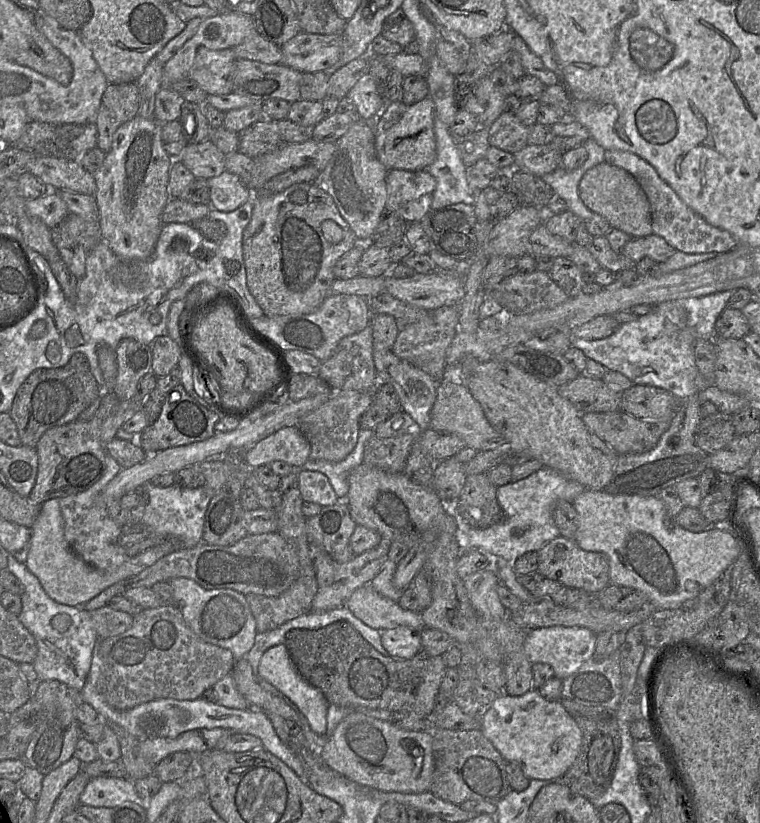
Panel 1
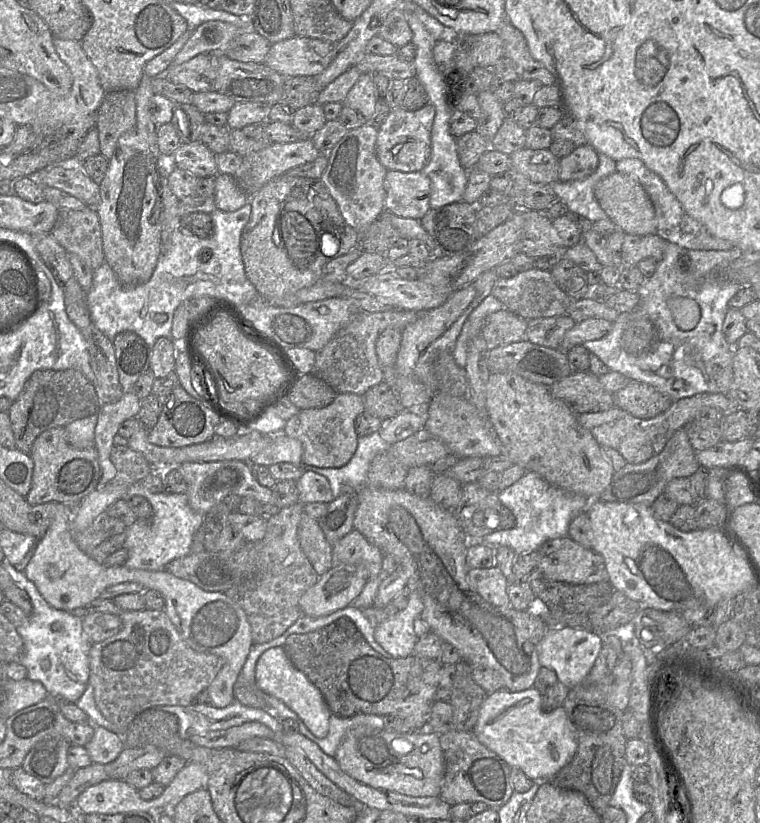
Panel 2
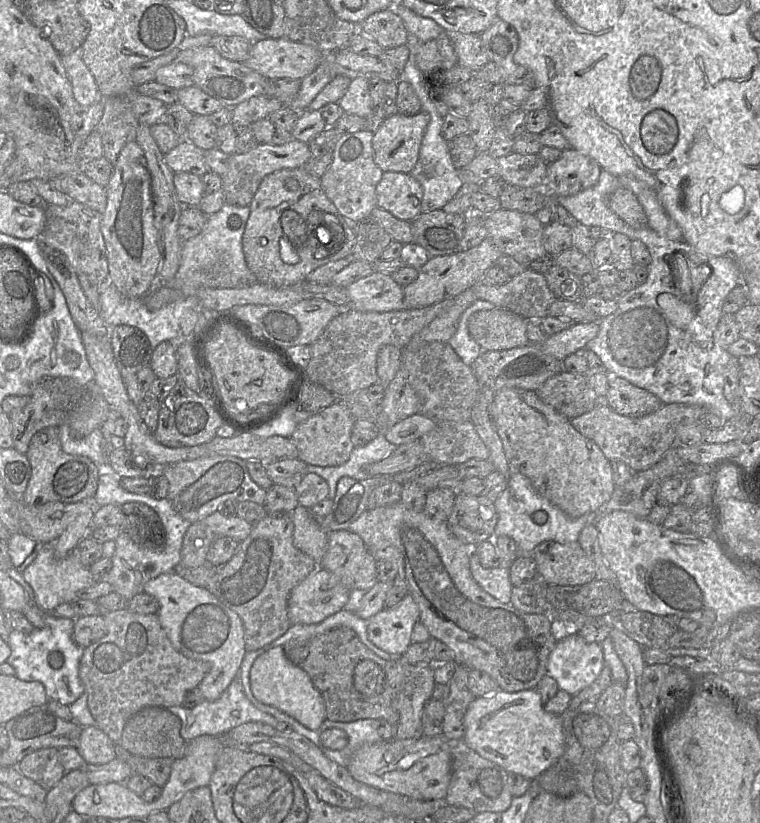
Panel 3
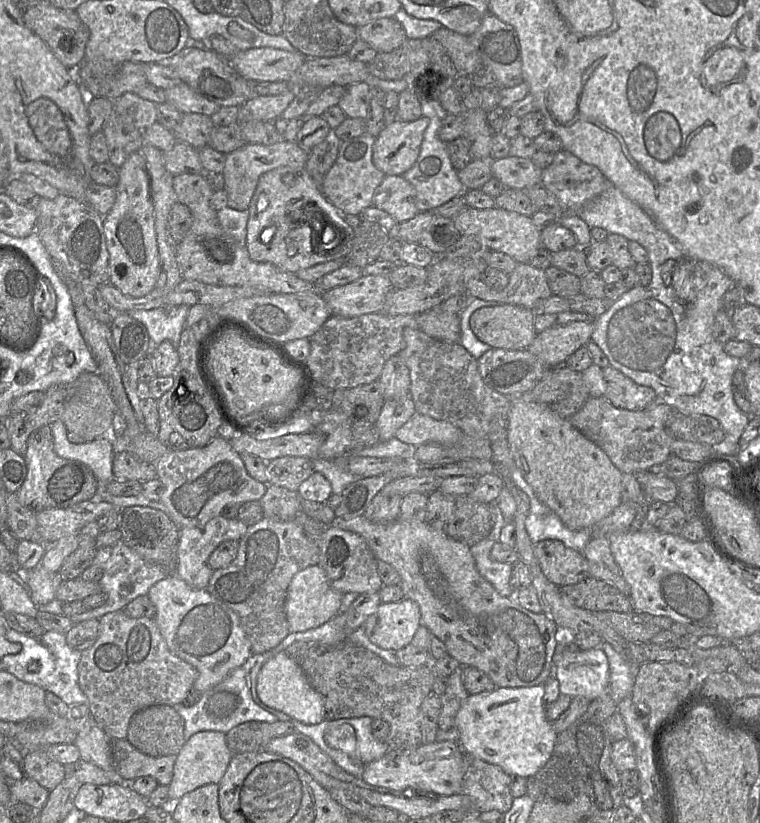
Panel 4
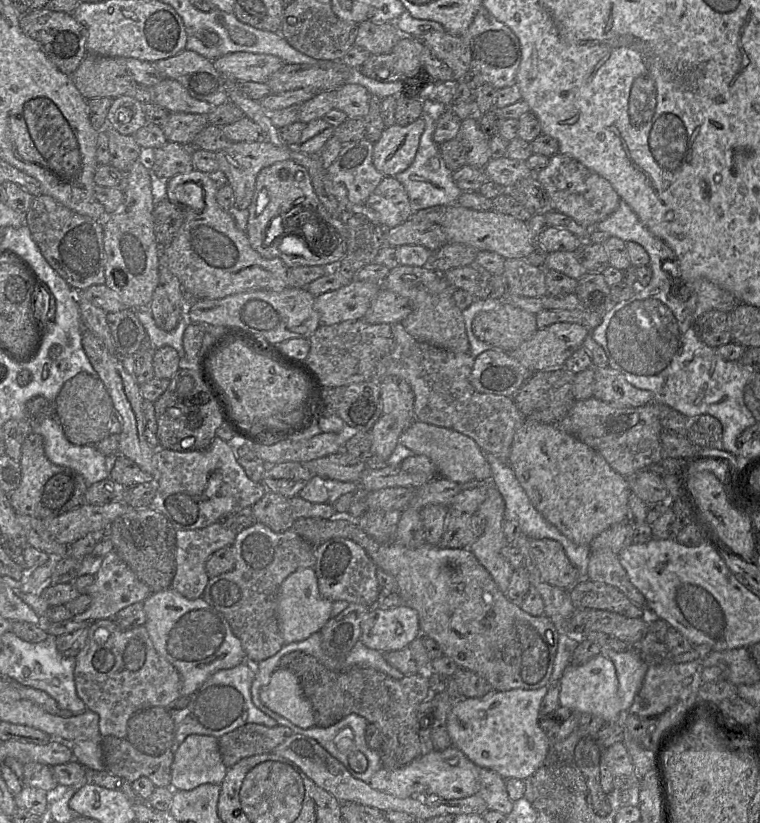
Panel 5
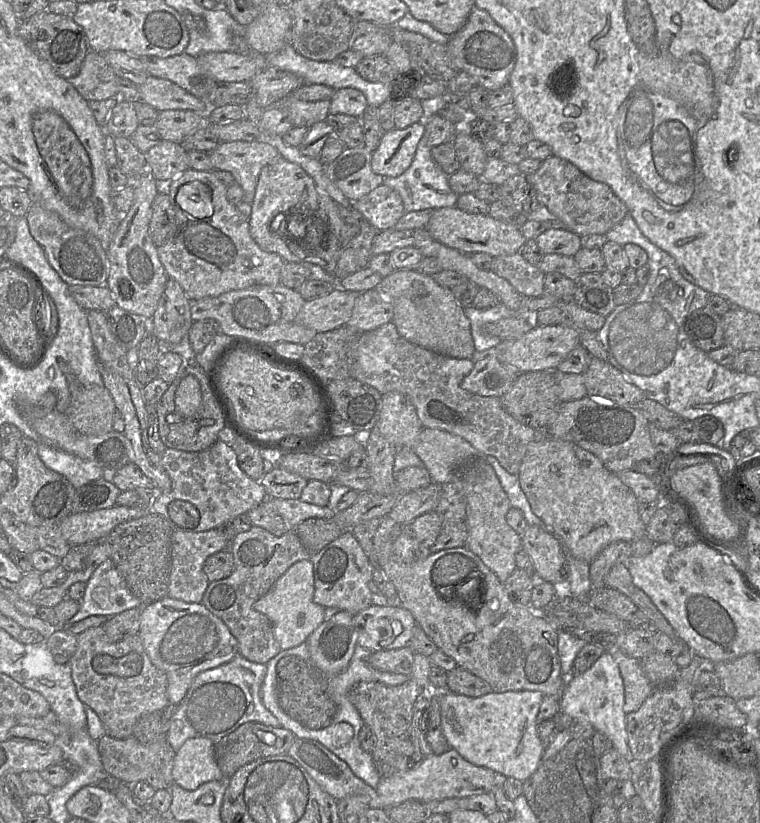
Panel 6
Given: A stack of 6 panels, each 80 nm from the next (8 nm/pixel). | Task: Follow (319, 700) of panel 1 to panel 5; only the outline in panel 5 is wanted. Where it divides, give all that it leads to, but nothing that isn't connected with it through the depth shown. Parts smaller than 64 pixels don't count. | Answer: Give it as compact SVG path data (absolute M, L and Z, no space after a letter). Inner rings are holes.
M279 668L272 674L270 682L261 688L260 699L267 708L303 729L315 726L311 705L304 697L296 676L288 670Z

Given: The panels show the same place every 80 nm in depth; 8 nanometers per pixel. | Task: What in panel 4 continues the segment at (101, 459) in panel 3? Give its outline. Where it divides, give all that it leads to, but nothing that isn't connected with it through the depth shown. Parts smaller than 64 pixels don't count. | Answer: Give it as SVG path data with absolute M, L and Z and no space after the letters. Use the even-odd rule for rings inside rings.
M62 420L50 425L55 453L64 459L78 461L86 465L98 482L108 482L115 479L112 473L113 436L110 433L94 439L91 442L74 444L67 438L67 430Z

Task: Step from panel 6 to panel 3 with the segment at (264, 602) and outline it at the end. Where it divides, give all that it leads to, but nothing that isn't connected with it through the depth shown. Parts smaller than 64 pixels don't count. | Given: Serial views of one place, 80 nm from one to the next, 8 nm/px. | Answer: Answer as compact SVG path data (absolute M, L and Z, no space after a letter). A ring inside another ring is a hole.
M321 567L295 586L288 598L291 624L318 624L339 612L351 590L333 573Z

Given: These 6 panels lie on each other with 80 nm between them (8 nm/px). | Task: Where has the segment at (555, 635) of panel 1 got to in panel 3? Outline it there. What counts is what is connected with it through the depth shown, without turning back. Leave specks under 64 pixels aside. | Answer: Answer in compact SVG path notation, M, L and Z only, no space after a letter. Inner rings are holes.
M557 630L556 641L547 661L547 674L557 681L559 689L573 696L591 685L600 675L604 666L602 647L600 643L587 642L572 630L567 630L566 635Z

